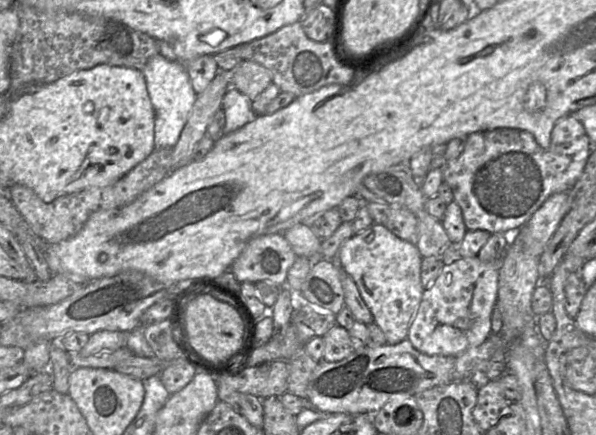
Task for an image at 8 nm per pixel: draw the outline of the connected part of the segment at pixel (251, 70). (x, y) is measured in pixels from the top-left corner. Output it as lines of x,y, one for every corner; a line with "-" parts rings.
243,60
230,72
230,83
254,101
273,83
273,74
257,62

